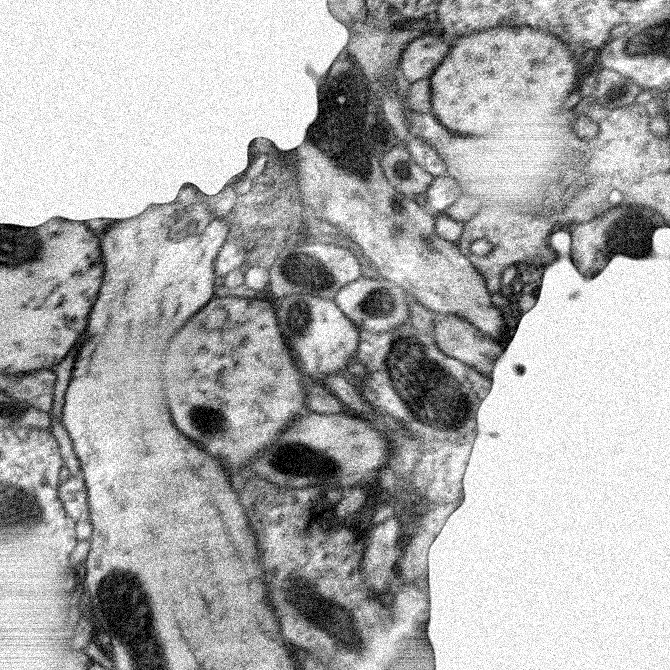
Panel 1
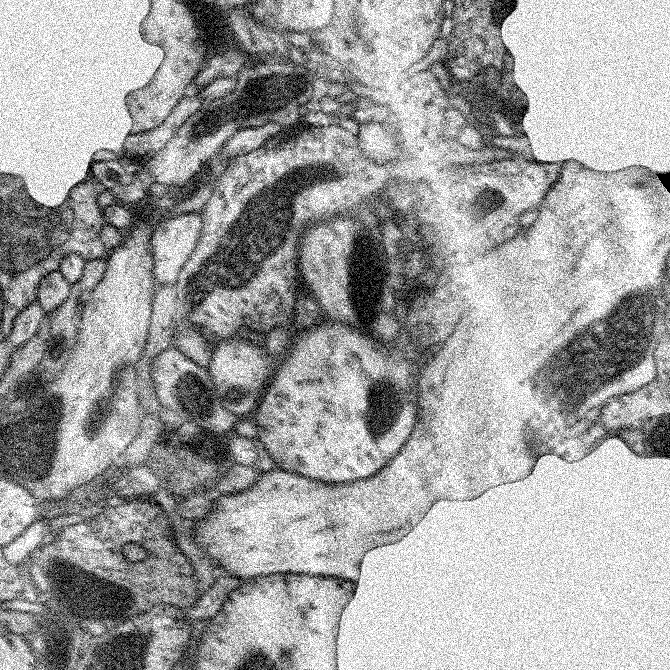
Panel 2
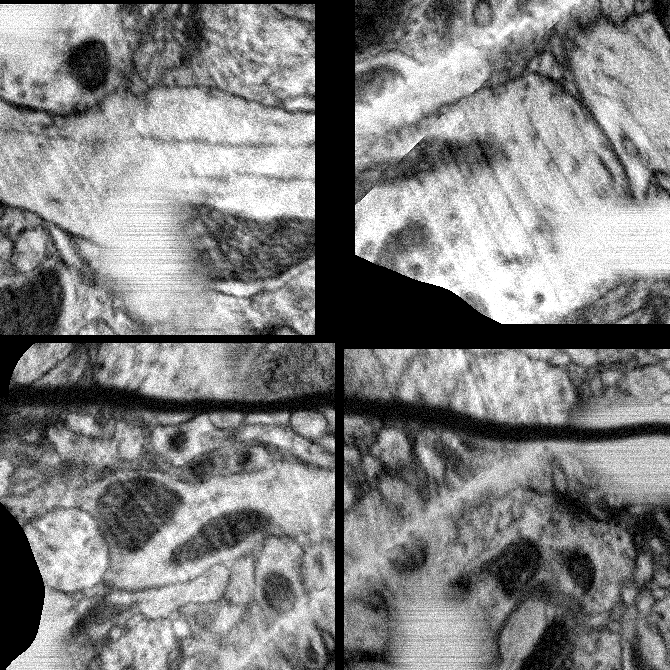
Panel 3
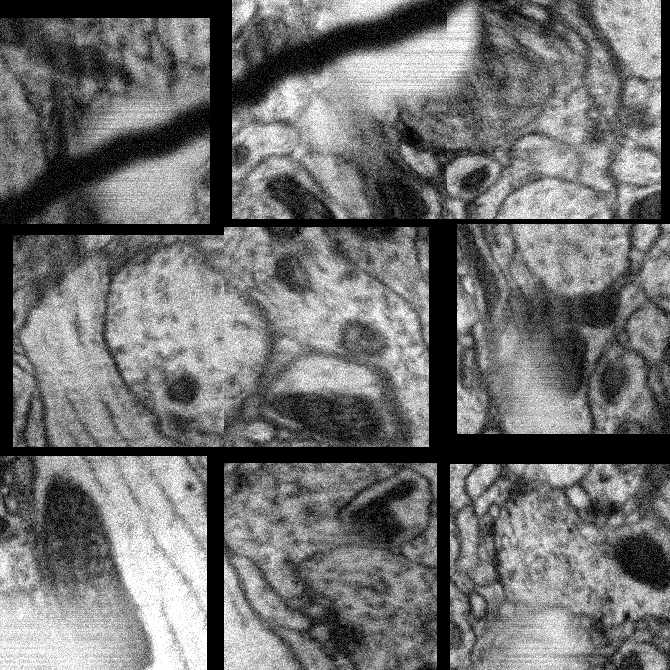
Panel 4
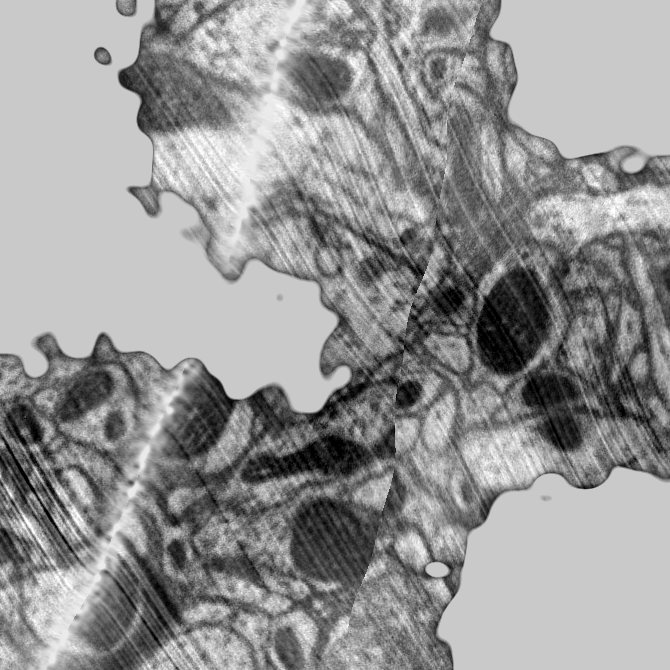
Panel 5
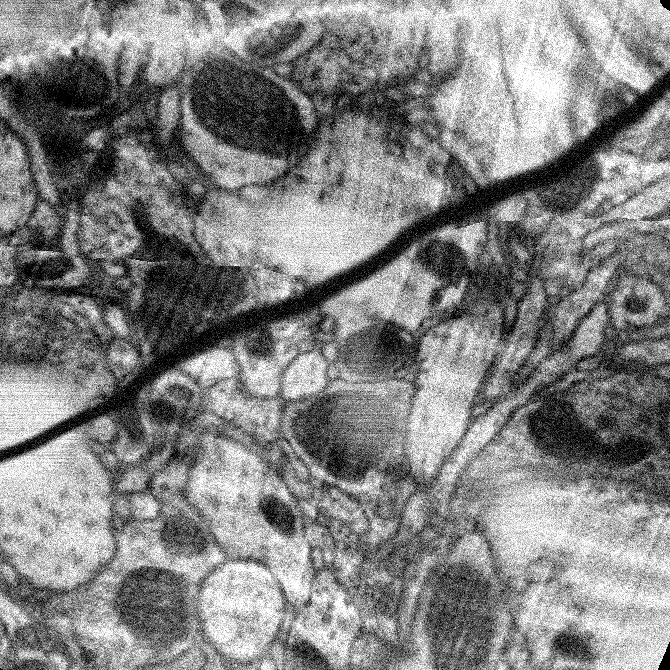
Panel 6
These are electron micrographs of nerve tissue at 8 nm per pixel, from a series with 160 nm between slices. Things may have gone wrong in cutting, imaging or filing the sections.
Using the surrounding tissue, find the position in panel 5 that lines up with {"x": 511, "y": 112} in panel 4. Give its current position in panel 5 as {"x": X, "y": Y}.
{"x": 355, "y": 663}

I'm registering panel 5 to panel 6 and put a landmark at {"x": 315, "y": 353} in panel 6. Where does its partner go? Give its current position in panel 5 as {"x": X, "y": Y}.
{"x": 438, "y": 345}

